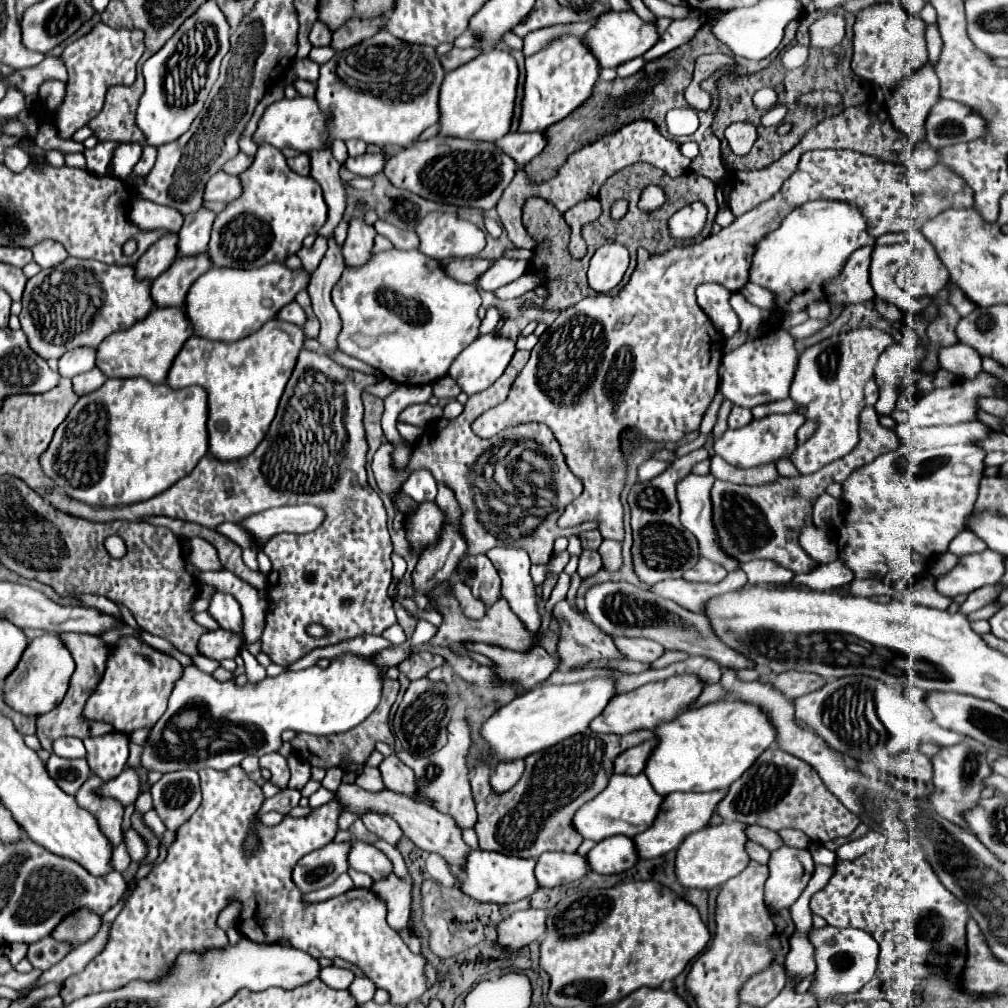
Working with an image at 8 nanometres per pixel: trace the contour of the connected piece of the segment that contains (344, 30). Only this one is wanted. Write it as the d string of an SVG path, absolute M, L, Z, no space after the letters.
M379 16L377 20L349 20L349 24L343 24L341 28L337 28L337 32L333 32L331 46L335 50L345 50L361 40L367 40L369 36L377 34L383 28L385 28L383 16Z

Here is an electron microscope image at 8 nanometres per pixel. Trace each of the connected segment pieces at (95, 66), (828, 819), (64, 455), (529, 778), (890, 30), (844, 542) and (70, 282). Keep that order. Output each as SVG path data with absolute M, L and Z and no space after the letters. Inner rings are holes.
M97 22L89 34L71 42L63 60L69 72L67 80L67 96L57 114L51 116L53 124L59 128L61 138L71 138L73 132L85 126L91 118L95 118L105 102L107 88L115 84L133 84L135 82L135 64L145 50L143 32L141 30L111 30L103 22Z
M767 748L729 788L727 796L717 804L717 812L725 822L759 824L769 830L797 828L819 844L849 836L861 824L861 818L841 804L807 762L781 748Z
M127 378L127 380L107 380L99 390L85 394L77 400L77 404L71 408L69 416L57 426L57 432L53 434L53 440L49 444L49 448L41 454L41 468L45 472L45 476L49 476L57 488L61 488L65 494L69 494L71 498L85 502L89 506L101 506L101 508L111 508L111 506L129 506L135 502L143 502L149 500L165 490L169 490L179 478L187 476L197 462L207 454L207 394L203 388L199 386L189 386L189 388L181 388L181 390L171 390L165 384L149 384L143 378Z
M591 730L571 736L561 744L535 752L525 762L525 772L511 790L497 794L489 783L489 766L477 759L471 778L473 798L477 804L477 826L481 850L493 850L507 856L539 858L547 850L575 852L583 838L571 824L573 814L589 800L593 800L609 782L613 774L613 760L645 740L651 740L651 730L637 730L631 734L595 734Z
M879 2L859 10L853 24L853 72L877 86L885 86L891 90L913 70L929 62L925 26L927 24L921 18L911 16L901 4L893 2Z
M957 444L957 446L943 446L943 448L933 448L933 450L913 450L913 448L907 448L907 446L899 446L897 450L889 452L889 454L883 454L879 458L875 458L871 464L867 464L865 468L859 468L855 470L845 482L843 482L843 488L845 488L845 496L843 496L843 502L847 504L847 516L845 516L845 524L843 528L839 530L839 542L841 542L841 560L845 560L845 564L855 572L855 578L871 578L871 574L881 574L885 580L899 580L899 578L905 578L905 580L913 580L929 562L931 556L937 556L937 554L943 554L947 552L947 546L949 542L957 536L957 532L965 530L967 526L967 516L971 514L973 510L973 504L977 500L977 488L979 488L979 482L983 478L983 470L985 470L985 452L981 452L981 448L977 448L975 444Z
M69 258L27 280L23 310L19 314L21 330L33 352L45 360L61 358L77 346L97 348L103 338L117 330L131 328L151 312L155 304L149 288L149 280L135 280L133 266L107 266L97 260Z

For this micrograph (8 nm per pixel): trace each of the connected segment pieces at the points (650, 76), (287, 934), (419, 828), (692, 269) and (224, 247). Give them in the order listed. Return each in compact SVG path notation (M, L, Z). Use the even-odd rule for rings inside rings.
M701 26L699 32L689 40L689 44L683 44L677 50L673 50L653 62L647 62L637 74L633 74L629 78L615 78L613 82L603 82L603 88L601 88L601 84L595 86L593 94L579 108L575 108L567 118L555 122L553 126L549 126L545 130L547 144L541 152L541 156L535 156L523 168L525 174L537 184L547 182L557 174L557 170L569 158L569 154L577 152L581 146L585 146L589 142L603 138L605 134L617 132L625 124L631 124L633 120L639 120L639 118L653 120L657 130L663 134L663 112L669 112L671 108L689 106L683 92L691 82L695 58L699 58L701 54L715 54L715 52L729 54L729 50L719 40L713 38L709 28ZM659 72L663 72L663 82L661 82Z
M233 766L225 772L205 768L199 770L199 776L201 776L201 790L203 790L201 806L177 830L177 838L169 848L167 858L161 864L157 864L147 878L137 882L135 892L131 894L125 908L119 912L119 916L113 922L105 950L99 956L95 956L83 972L69 976L65 980L61 988L61 998L65 1004L85 994L119 988L135 978L153 980L161 976L161 972L165 972L165 968L173 962L173 958L181 950L197 950L197 948L205 950L215 944L225 946L227 936L223 930L219 930L217 916L231 898L239 898L243 902L239 930L243 936L251 938L253 942L265 944L265 942L279 942L281 938L287 938L293 948L301 948L311 956L343 956L347 962L361 968L365 976L375 982L377 988L385 988L391 994L391 1002L397 1006L403 1006L413 998L419 998L427 990L427 976L425 976L427 960L421 954L413 954L399 938L399 934L387 924L385 904L371 890L353 888L337 898L319 904L309 904L309 906L301 902L301 892L293 884L291 872L299 862L299 858L333 842L335 834L339 832L337 820L345 812L345 808L341 808L337 800L313 808L311 814L303 818L285 816L283 822L273 828L259 824L257 830L261 836L261 846L255 858L243 858L243 838L247 836L249 822L253 820L255 812L263 802L261 788L247 776L247 772L241 766Z
M341 784L339 790L335 792L335 796L339 798L339 802L343 806L347 806L349 812L355 812L355 814L363 814L367 810L373 810L373 812L379 812L379 814L387 814L391 816L403 830L403 834L407 838L411 838L421 850L425 852L437 852L441 854L453 868L461 868L461 864L465 862L465 856L469 854L469 846L463 842L461 838L461 830L457 828L457 824L453 822L451 816L445 816L441 812L437 812L435 808L431 806L425 806L425 804L419 804L415 800L409 800L409 796L401 796L399 792L389 792L387 788L383 788L381 792L365 792L361 786L357 784Z
M811 150L801 156L797 172L781 186L781 190L767 202L749 210L747 214L735 218L735 222L721 232L705 238L699 244L673 248L659 256L643 256L637 252L639 264L633 272L629 284L619 292L619 296L611 298L599 294L595 298L585 298L573 308L561 310L557 320L541 334L539 344L531 350L531 358L517 376L515 384L507 400L485 414L481 414L473 422L473 430L481 438L491 438L507 426L525 424L525 422L543 422L547 424L555 438L561 444L561 450L567 458L569 468L575 476L583 480L583 494L573 500L563 516L559 518L561 528L579 526L583 522L597 522L603 538L623 542L623 504L621 492L627 482L627 464L629 452L621 446L623 430L637 432L643 440L649 442L679 442L689 432L699 430L699 424L709 410L717 388L719 388L719 366L723 360L725 338L713 326L711 318L697 304L695 290L705 282L717 282L725 286L729 292L737 292L749 280L751 256L755 252L755 244L761 236L775 230L781 220L795 210L797 206L811 200L839 200L849 202L861 210L867 220L867 232L873 238L879 238L887 232L911 232L919 230L931 216L933 210L917 210L919 204L925 204L925 198L941 194L941 210L945 208L971 208L973 192L969 186L944 164L935 164L933 168L921 170L905 170L903 164L881 162L879 158L859 154L855 150Z
M261 144L253 164L239 174L243 194L229 202L223 212L217 214L211 230L211 242L207 248L207 254L213 262L213 266L225 266L225 268L259 268L267 262L285 262L287 256L297 254L303 246L303 238L309 234L317 234L321 226L327 220L327 204L323 200L321 186L311 176L297 176L285 162L285 156L281 150Z

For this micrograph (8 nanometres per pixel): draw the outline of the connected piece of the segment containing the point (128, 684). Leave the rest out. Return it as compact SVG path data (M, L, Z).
M123 638L113 648L103 680L85 704L85 718L111 722L123 734L131 734L137 728L151 728L167 710L167 698L181 670L181 664L171 656L135 638Z

